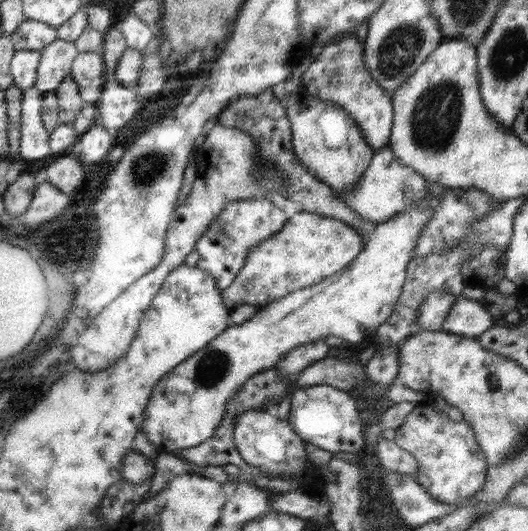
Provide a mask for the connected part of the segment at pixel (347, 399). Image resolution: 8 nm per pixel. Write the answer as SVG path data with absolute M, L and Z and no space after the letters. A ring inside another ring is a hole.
M316 385L296 390L292 394L292 411L288 423L294 431L313 447L327 452L361 453L366 448L364 423L359 419L355 397L328 385Z

